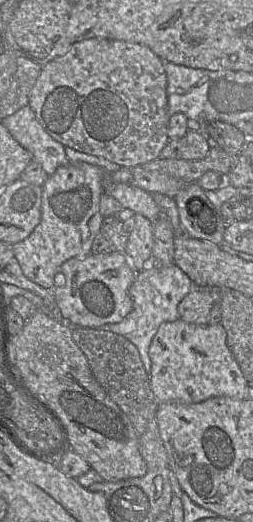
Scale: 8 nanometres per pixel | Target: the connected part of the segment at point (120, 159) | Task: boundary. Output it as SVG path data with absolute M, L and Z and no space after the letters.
M89 38L75 43L66 54L42 66L40 74L30 92L28 105L34 111L36 119L45 131L54 140L64 146L89 155L103 157L121 167L140 167L147 162L160 158L161 151L170 140L168 124L171 115L169 115L167 85L168 81L164 69L164 62L149 47L122 40Z

